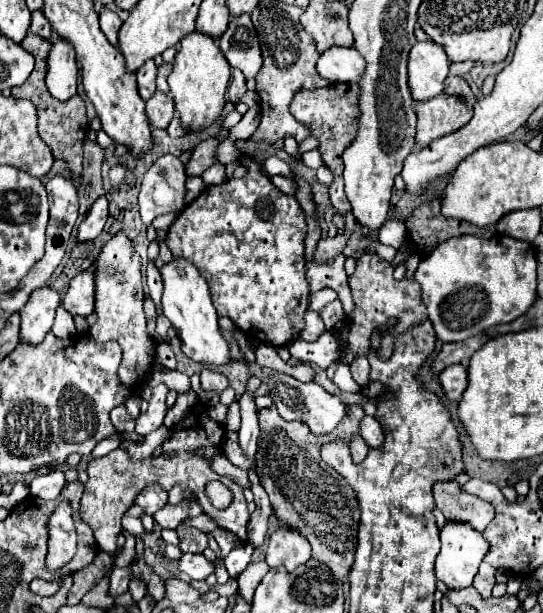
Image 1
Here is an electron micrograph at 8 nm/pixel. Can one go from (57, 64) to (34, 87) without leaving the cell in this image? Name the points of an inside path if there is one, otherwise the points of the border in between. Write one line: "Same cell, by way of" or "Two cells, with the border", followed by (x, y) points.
Two cells, with the border (53, 43), (47, 60), (48, 70), (45, 82), (48, 86), (48, 91), (53, 98), (63, 102), (67, 102), (77, 94)

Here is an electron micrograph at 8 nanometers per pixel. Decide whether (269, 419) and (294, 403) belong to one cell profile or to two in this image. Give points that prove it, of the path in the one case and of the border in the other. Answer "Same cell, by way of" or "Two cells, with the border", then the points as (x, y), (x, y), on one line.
Two cells, with the border (273, 404), (284, 421), (301, 421), (308, 425), (309, 430), (315, 436), (321, 437), (326, 435)

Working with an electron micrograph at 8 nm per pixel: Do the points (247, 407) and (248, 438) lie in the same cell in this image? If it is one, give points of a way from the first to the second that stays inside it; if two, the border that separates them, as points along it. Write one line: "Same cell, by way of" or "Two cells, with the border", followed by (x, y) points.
Same cell, by way of (248, 423)

